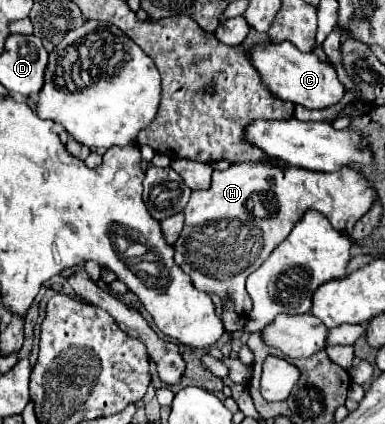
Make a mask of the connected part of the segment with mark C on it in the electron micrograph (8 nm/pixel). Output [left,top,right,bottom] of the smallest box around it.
[250,41,344,109]

